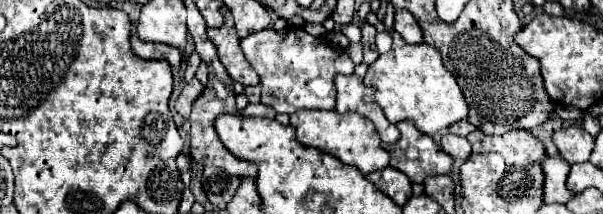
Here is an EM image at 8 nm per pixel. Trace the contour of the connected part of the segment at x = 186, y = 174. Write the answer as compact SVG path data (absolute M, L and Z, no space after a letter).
M179 155L179 157L177 157L177 167L179 167L179 173L181 173L183 185L189 187L189 179L191 179L191 161L189 161L185 155Z

